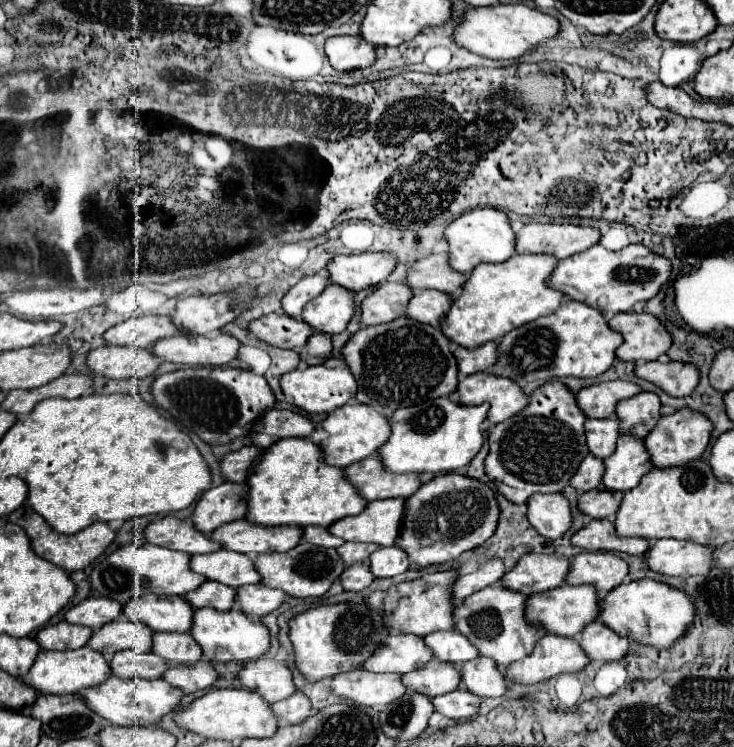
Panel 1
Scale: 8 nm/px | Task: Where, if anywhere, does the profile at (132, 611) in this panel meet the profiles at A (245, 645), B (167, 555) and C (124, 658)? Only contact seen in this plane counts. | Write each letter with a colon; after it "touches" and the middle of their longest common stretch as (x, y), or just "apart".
A: touches (190, 621)
B: touches (156, 594)
C: apart

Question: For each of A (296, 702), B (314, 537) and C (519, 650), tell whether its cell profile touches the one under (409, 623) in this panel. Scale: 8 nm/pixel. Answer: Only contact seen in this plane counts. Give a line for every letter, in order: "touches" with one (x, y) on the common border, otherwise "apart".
A: apart
B: apart
C: touches (452, 617)

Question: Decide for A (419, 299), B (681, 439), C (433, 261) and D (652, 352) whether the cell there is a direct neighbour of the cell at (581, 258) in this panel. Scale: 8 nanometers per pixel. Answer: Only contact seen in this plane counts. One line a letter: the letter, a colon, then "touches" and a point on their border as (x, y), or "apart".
A: apart
B: apart
C: apart
D: touches (618, 313)

